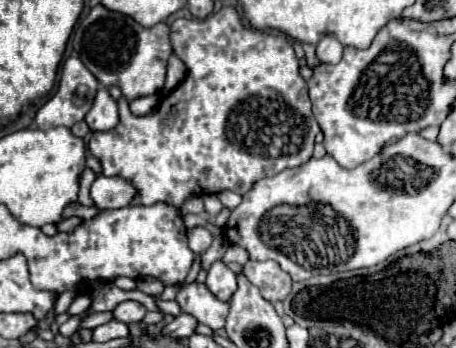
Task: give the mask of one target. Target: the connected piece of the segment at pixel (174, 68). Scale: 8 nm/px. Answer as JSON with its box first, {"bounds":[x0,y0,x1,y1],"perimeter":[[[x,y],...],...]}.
{"bounds":[164,55,186,95],"perimeter":[[[172,55],[168,59],[168,73],[166,73],[166,85],[164,85],[164,95],[170,93],[174,87],[178,87],[178,83],[182,83],[182,79],[186,77],[186,65]]]}

